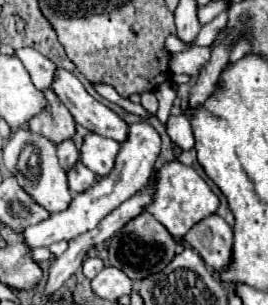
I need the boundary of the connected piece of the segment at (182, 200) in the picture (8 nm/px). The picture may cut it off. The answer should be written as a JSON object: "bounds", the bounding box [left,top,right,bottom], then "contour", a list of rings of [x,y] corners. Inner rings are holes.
{"bounds":[145,161,217,237],"contour":[[[169,161],[153,173],[153,203],[149,203],[145,211],[151,213],[161,225],[165,225],[171,235],[183,237],[195,223],[215,213],[217,207],[217,195],[209,189],[209,185],[195,169],[183,165],[181,161]]]}

